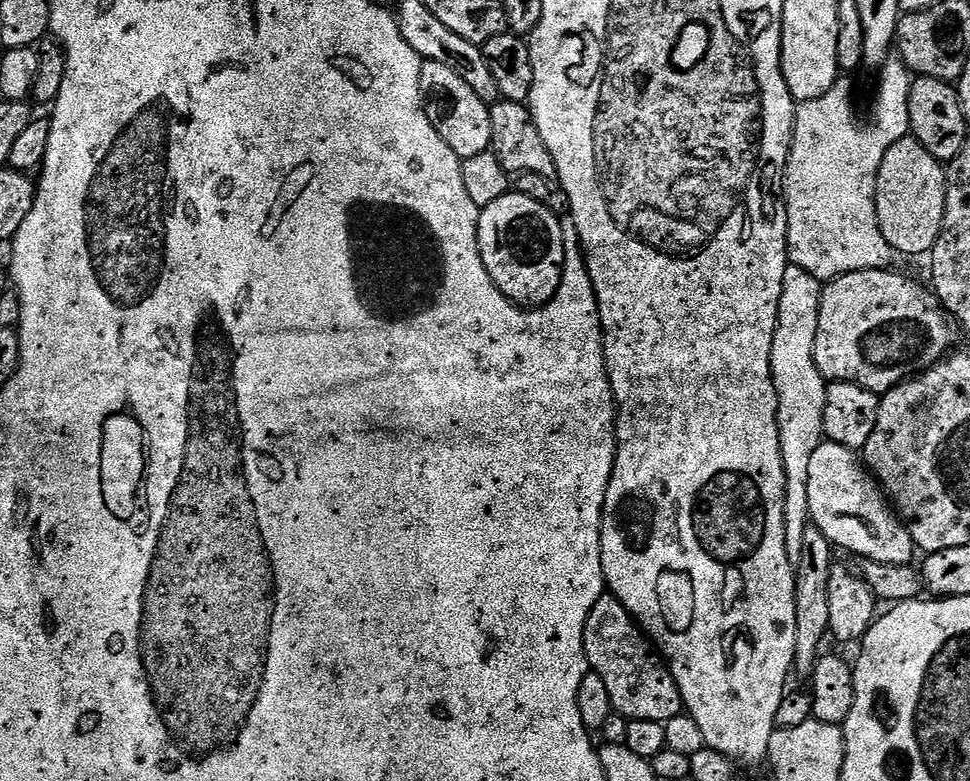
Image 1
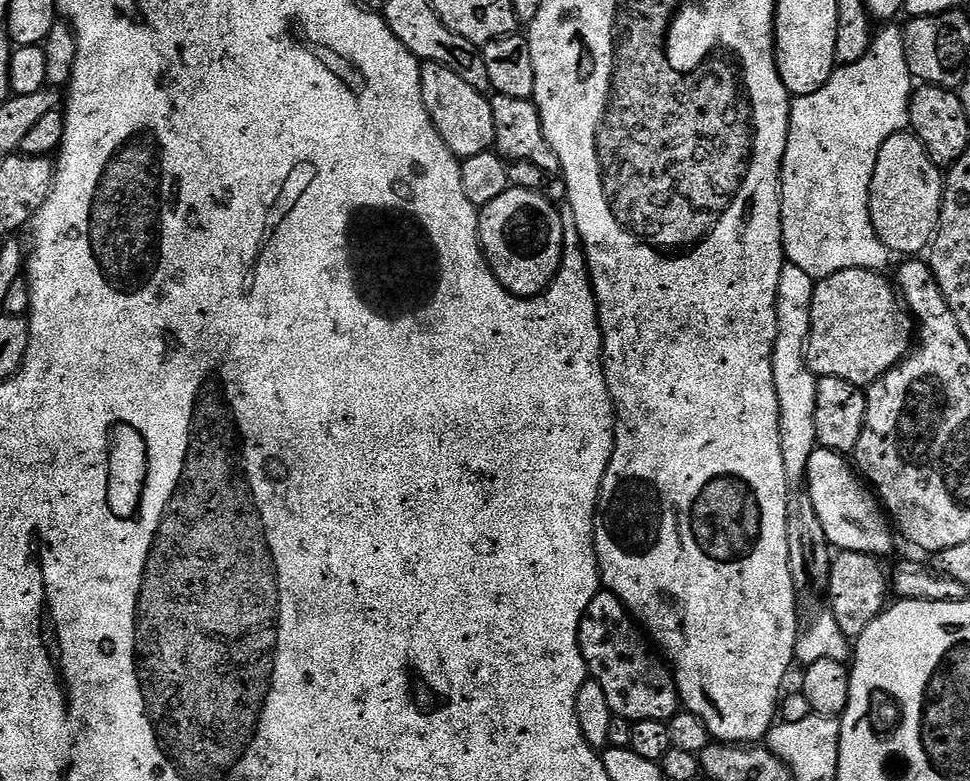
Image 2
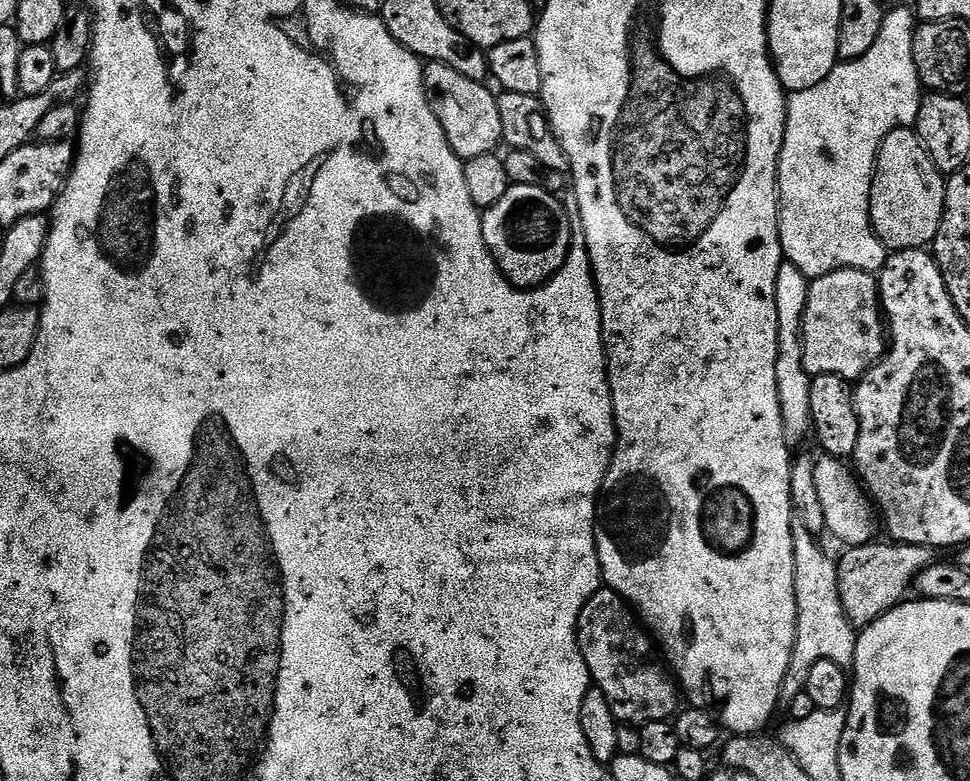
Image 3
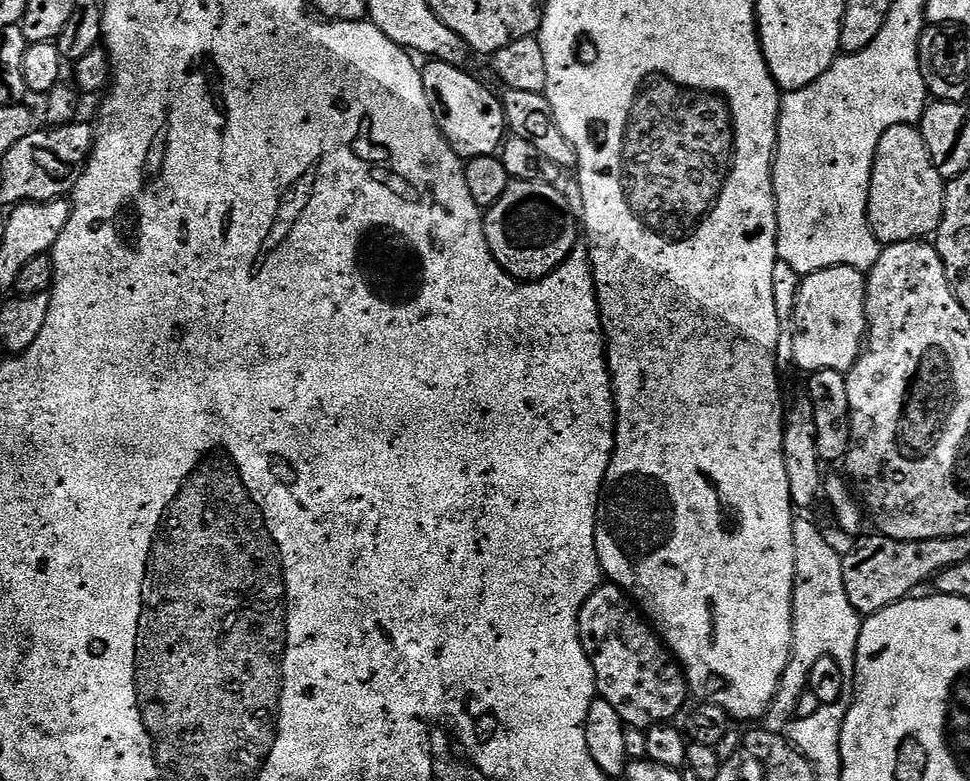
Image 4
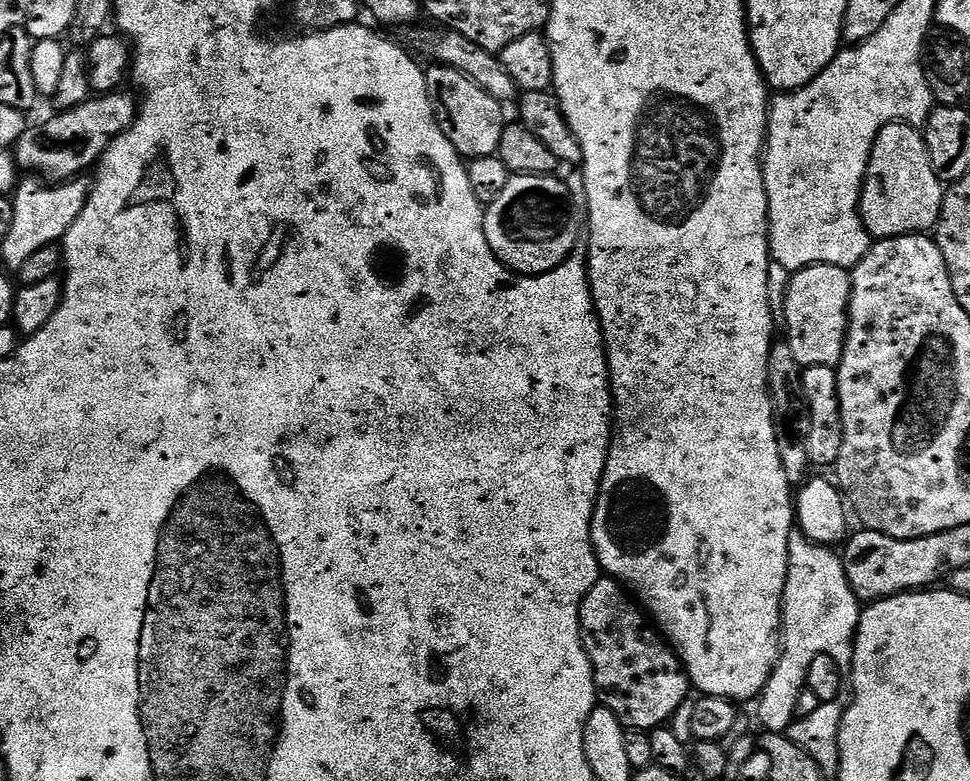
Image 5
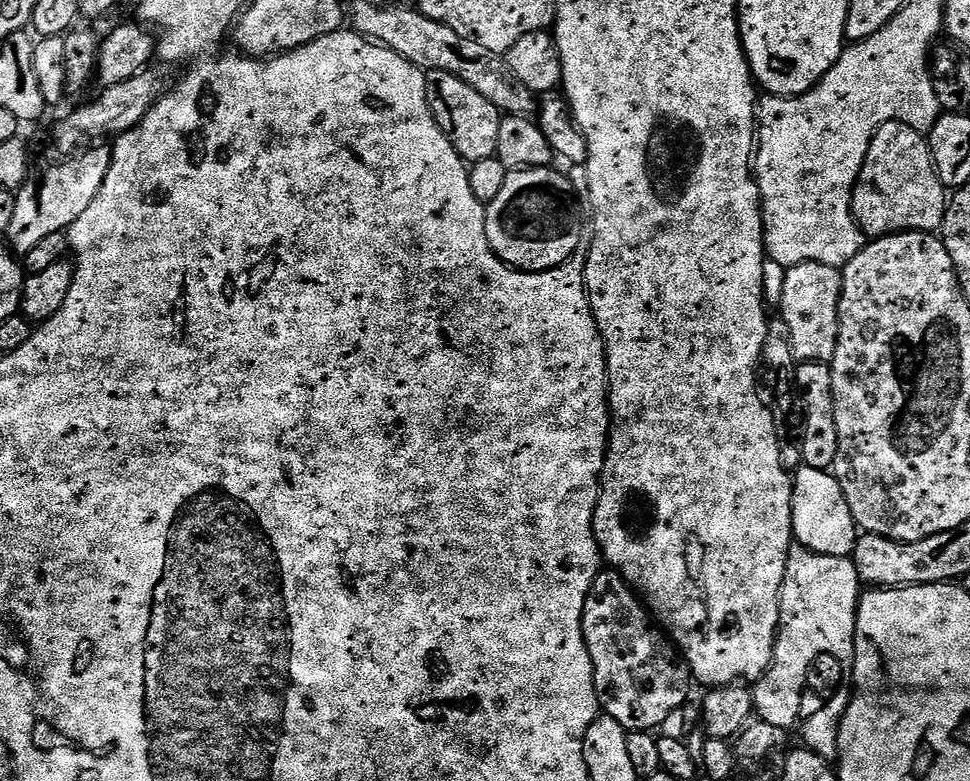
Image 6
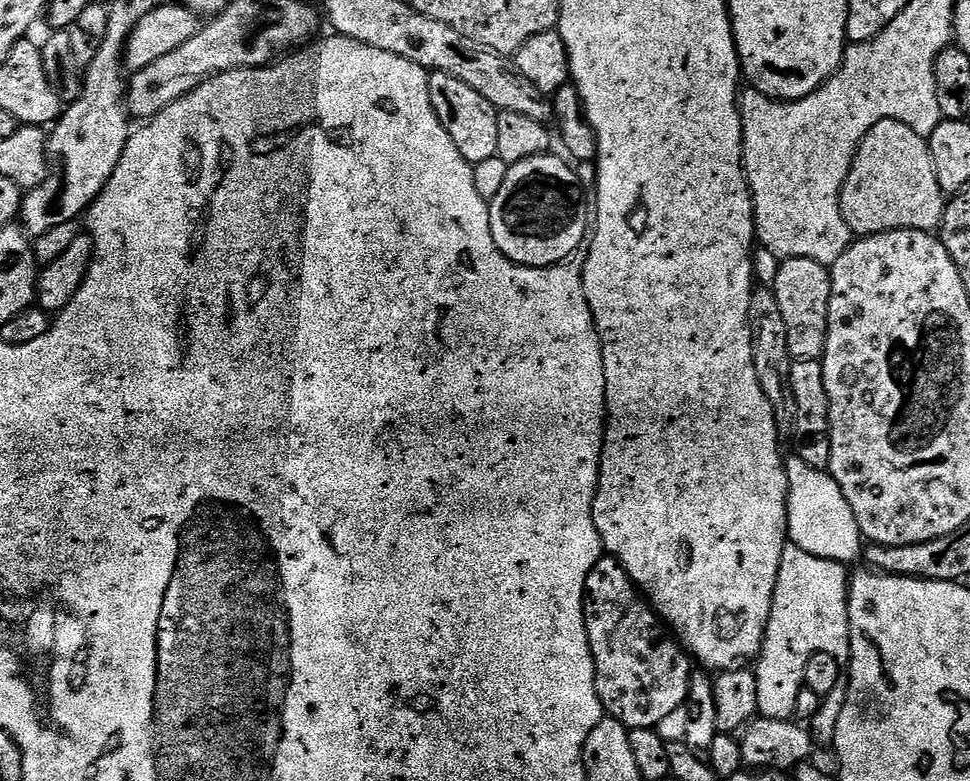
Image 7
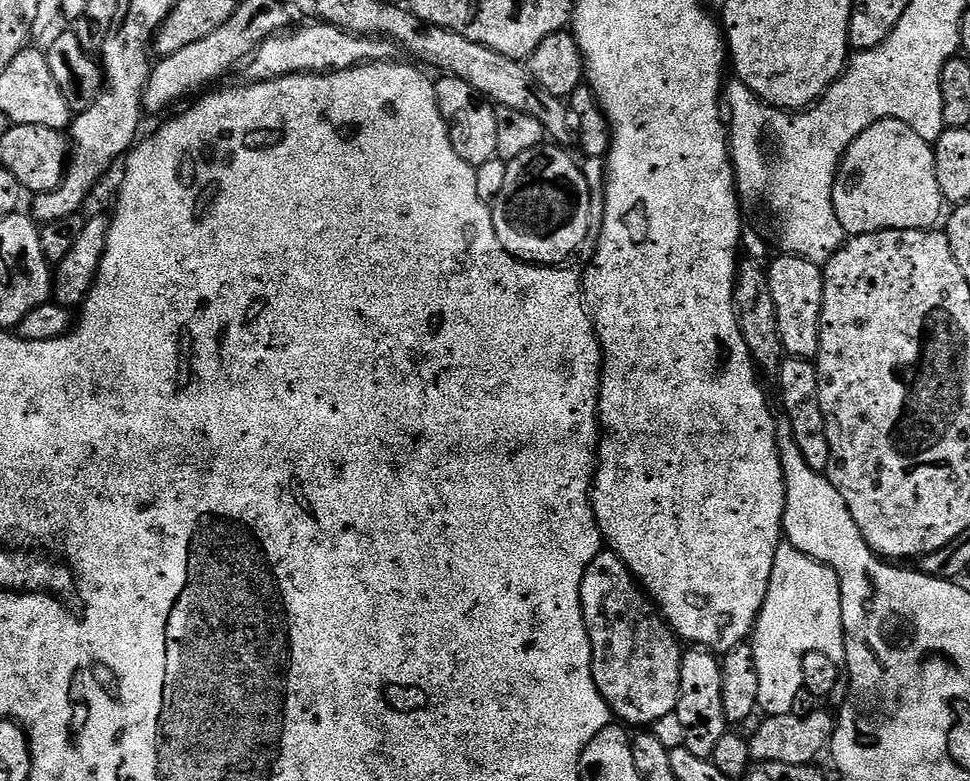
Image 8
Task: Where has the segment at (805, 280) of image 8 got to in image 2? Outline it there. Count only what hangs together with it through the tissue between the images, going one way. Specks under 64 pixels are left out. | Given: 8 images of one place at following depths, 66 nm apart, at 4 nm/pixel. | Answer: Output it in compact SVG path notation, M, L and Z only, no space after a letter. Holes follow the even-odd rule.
M842 270L838 274L830 274L826 279L817 283L812 295L812 329L808 335L808 347L806 355L808 358L808 368L817 378L842 378L846 382L856 384L862 389L867 389L868 385L875 380L881 380L891 368L895 368L914 347L914 317L908 311L899 291L894 287L893 281L884 277L880 272L870 270Z

